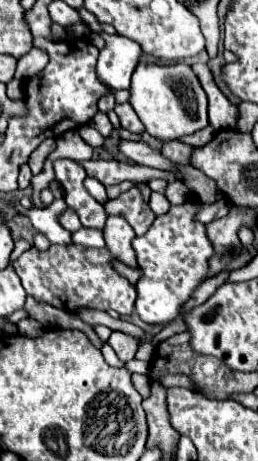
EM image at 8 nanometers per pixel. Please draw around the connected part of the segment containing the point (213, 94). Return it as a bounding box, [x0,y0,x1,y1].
[193,64,239,132]

